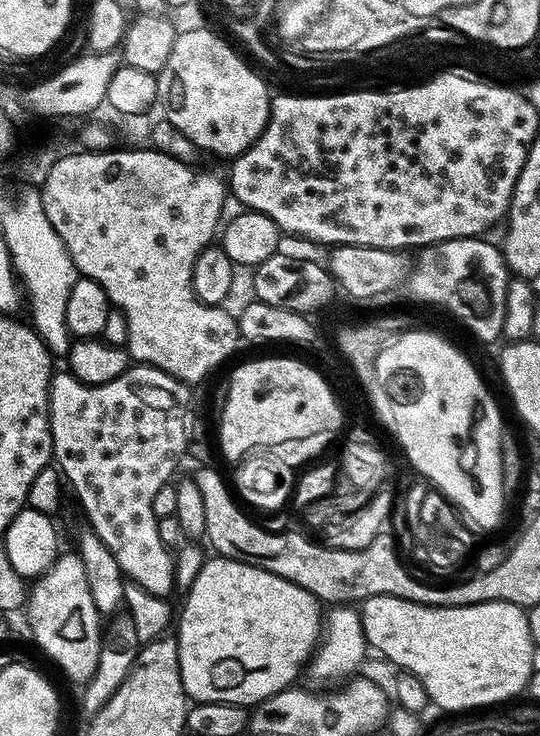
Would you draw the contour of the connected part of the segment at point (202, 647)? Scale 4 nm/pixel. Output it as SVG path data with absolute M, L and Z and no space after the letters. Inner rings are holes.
M209 559L187 596L192 617L178 631L180 668L187 668L188 676L196 676L196 688L200 688L196 704L229 704L235 700L241 706L255 706L282 694L299 681L300 671L309 667L322 639L321 601L302 586L243 560Z

